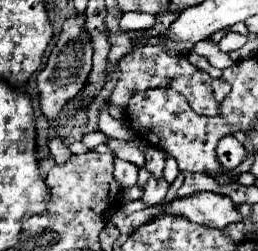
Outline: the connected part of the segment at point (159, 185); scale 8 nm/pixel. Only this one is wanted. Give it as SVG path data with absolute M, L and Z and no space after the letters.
M150 176L148 184L146 184L146 188L144 188L142 202L144 202L146 206L148 206L148 204L150 204L150 206L160 204L160 202L164 200L166 192L168 192L168 184L164 182L164 178L162 178L162 180L156 180L156 178L152 178L152 176Z

